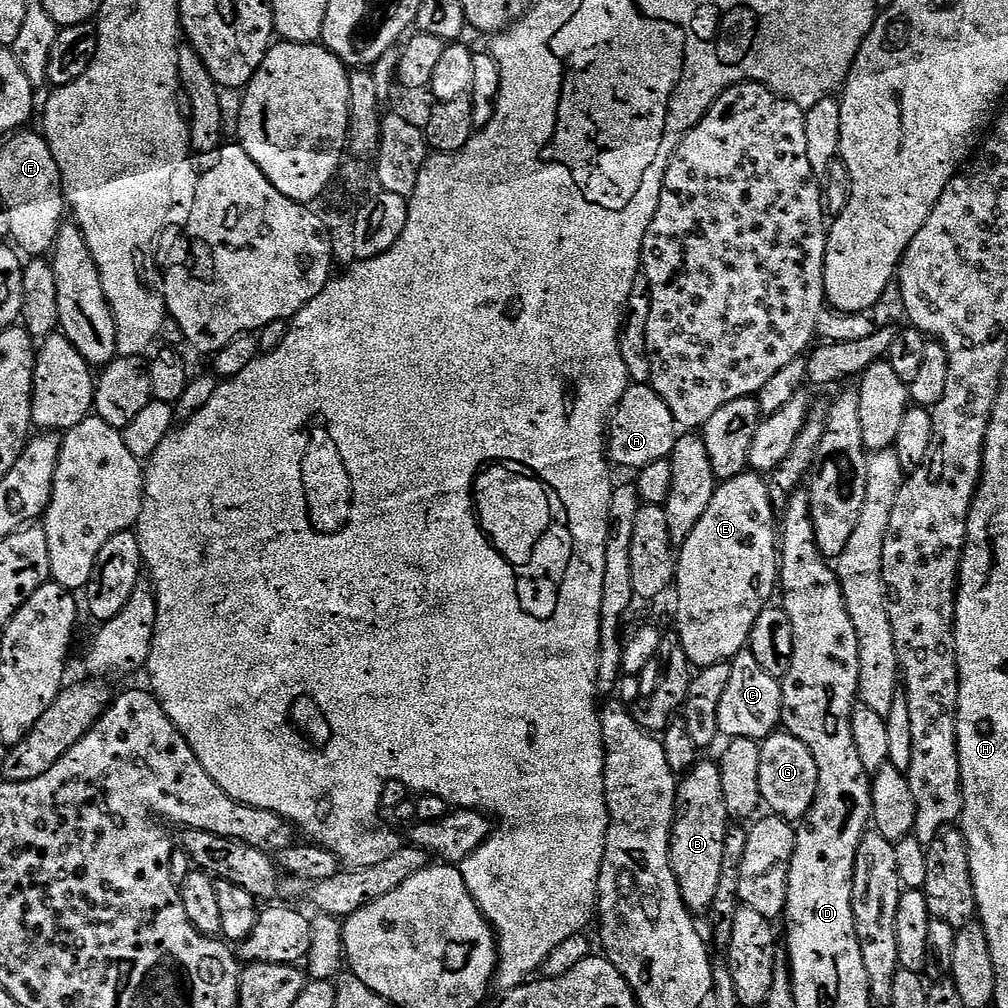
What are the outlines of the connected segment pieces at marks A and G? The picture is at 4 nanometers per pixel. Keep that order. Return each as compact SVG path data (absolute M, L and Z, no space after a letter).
M632 384L620 400L619 407L610 421L610 435L606 440L606 451L613 465L639 470L650 466L650 462L669 459L678 439L678 425L670 414L666 402L646 384Z
M783 730L767 736L760 744L760 753L760 799L768 808L767 811L789 822L803 821L820 792L814 754L810 754L810 750L801 740Z

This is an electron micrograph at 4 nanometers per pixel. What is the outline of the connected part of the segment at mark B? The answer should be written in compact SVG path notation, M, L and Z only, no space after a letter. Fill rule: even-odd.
M701 759L691 772L678 784L678 811L676 823L672 826L672 869L689 912L699 914L713 907L718 894L719 880L722 878L723 850L730 827L728 807L724 801L722 774L719 763Z

